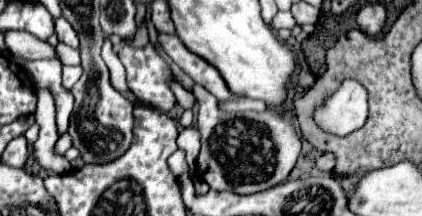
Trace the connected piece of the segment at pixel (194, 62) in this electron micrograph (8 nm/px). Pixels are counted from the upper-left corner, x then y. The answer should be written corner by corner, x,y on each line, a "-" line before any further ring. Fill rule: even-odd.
159,34
159,40
161,40
163,50
171,56
171,60
185,74
189,74
197,84
205,86
211,94
215,94
219,100
239,100
239,98
243,98
243,96
227,92
223,76
209,62
203,62
199,56
191,54
177,36
163,36
163,34

